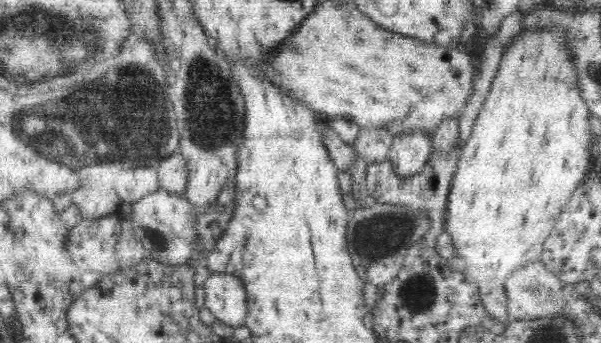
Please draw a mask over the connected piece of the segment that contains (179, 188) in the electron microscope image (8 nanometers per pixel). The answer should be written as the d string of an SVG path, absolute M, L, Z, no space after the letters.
M179 151L165 158L157 168L156 185L161 189L183 196L188 186L189 170L186 159Z

